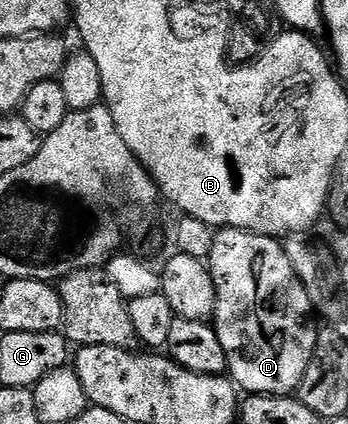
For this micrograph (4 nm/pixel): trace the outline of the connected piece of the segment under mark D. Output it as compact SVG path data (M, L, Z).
M222 226L211 235L210 250L208 253L208 267L212 274L212 282L216 286L216 306L212 317L212 327L214 333L220 338L220 346L224 346L226 355L226 366L228 375L235 385L243 393L263 392L273 396L285 396L293 393L298 386L298 380L302 377L303 370L306 369L306 361L310 359L310 350L312 347L312 328L310 332L310 312L312 305L300 278L296 278L296 270L292 270L292 262L288 262L288 254L285 247L277 244L275 237L261 232L249 232L247 228L229 228Z

